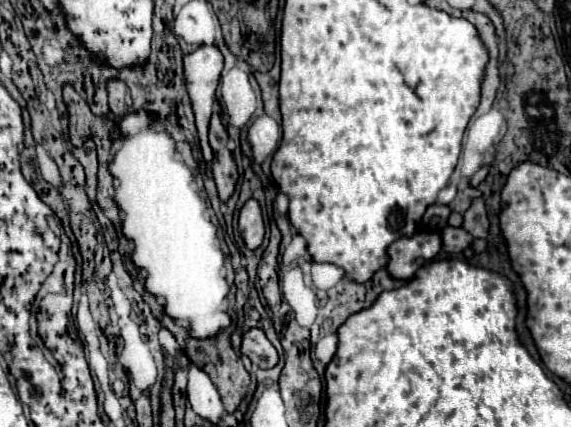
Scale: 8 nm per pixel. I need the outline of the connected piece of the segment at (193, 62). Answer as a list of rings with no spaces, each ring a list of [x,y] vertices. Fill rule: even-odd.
[[[201,45],[197,51],[183,57],[187,93],[191,97],[195,123],[199,131],[199,145],[203,159],[211,163],[214,153],[207,141],[211,107],[215,103],[215,89],[223,71],[223,55],[215,45]]]

